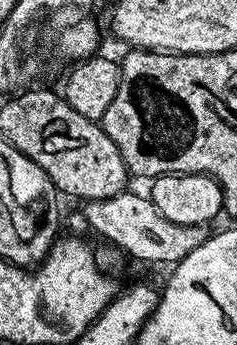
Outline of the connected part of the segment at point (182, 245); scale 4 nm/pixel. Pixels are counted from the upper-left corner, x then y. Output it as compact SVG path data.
M124 190L113 198L92 200L86 205L83 216L87 224L99 236L108 240L120 253L128 252L135 260L144 260L147 264L168 264L174 266L185 259L197 246L207 241L209 228L206 224L181 226L169 222L161 210L146 195L138 196L132 190Z

